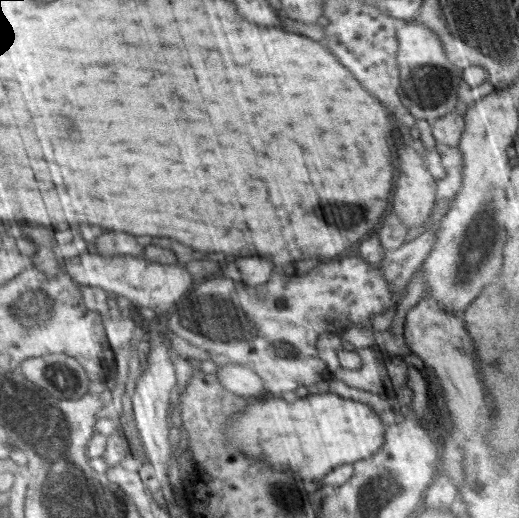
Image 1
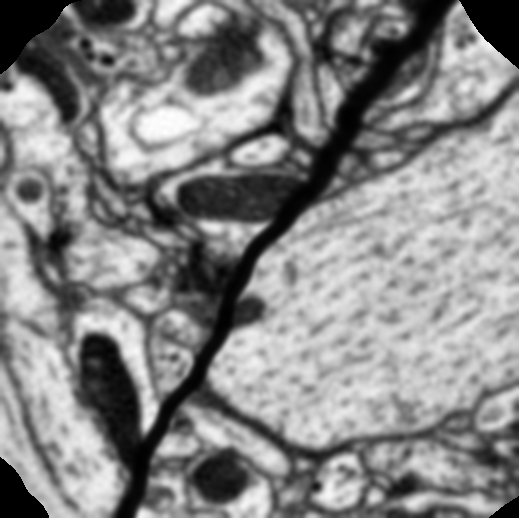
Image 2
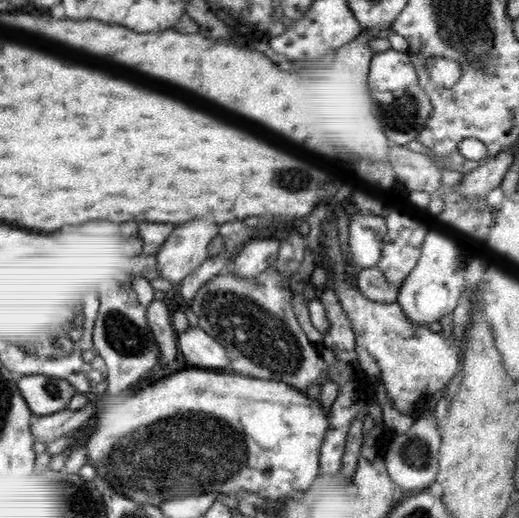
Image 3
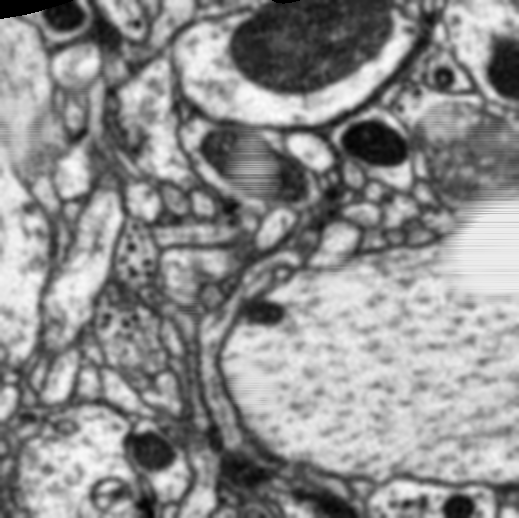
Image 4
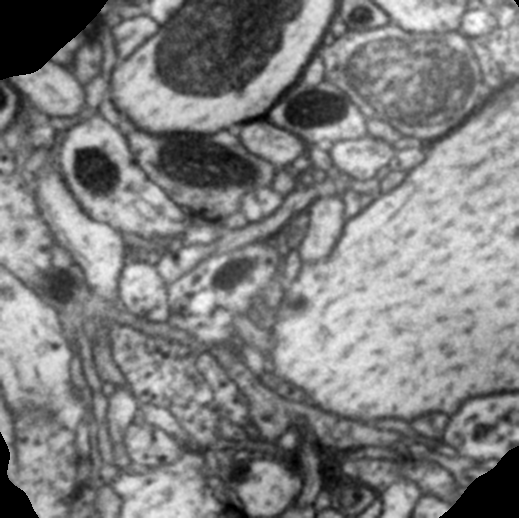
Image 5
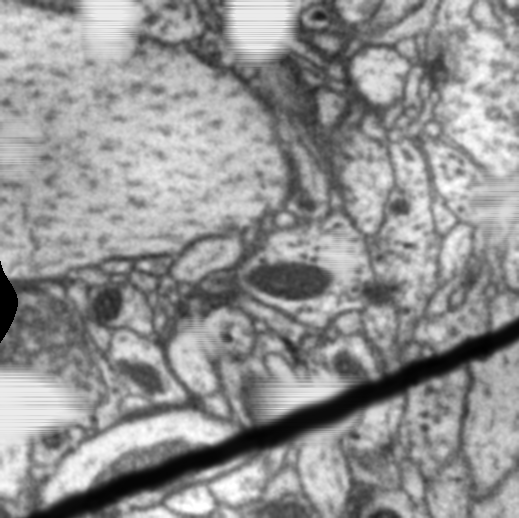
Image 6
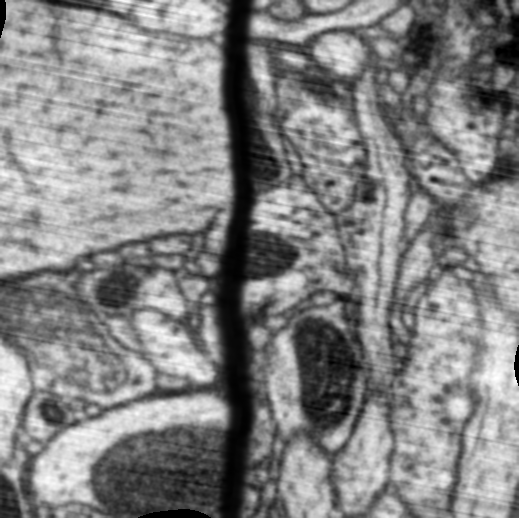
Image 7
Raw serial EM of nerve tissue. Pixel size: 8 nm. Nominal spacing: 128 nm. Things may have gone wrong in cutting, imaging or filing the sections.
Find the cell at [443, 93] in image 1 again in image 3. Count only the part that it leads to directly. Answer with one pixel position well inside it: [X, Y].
[402, 108]

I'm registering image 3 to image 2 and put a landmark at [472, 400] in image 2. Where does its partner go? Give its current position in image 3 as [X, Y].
[154, 28]

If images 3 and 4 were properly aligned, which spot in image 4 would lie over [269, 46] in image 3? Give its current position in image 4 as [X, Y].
[286, 486]

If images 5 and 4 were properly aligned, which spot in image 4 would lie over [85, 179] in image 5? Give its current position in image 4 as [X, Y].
[128, 119]

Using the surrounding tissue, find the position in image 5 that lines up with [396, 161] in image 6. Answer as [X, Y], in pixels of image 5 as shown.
[217, 427]

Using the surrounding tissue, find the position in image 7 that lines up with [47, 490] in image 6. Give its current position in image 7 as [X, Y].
[50, 461]

